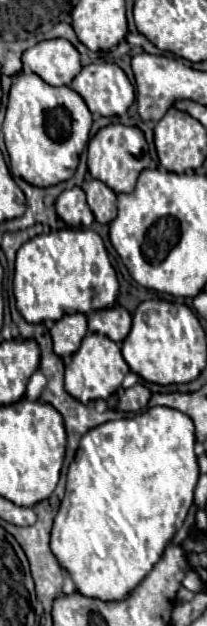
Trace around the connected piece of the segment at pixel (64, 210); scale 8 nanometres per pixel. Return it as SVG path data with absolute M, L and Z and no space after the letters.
M74 186L64 190L56 200L58 216L72 228L88 228L94 222L94 214L86 204L86 194L82 188Z

